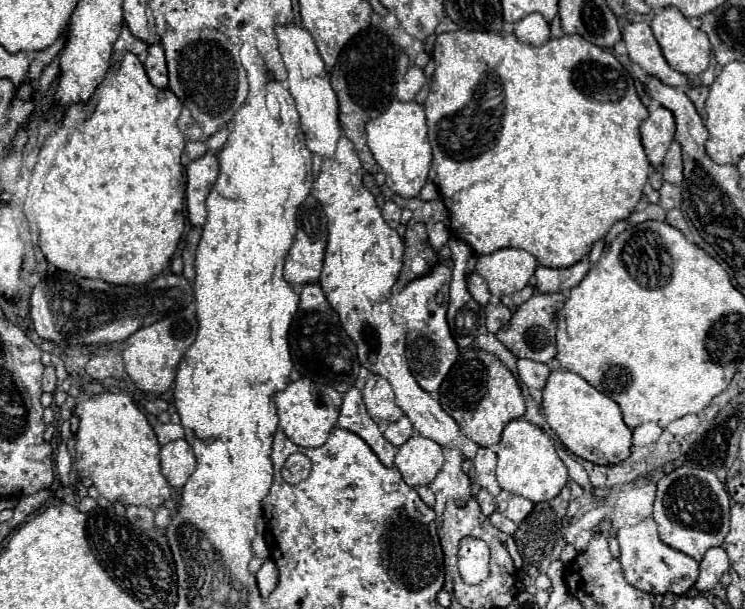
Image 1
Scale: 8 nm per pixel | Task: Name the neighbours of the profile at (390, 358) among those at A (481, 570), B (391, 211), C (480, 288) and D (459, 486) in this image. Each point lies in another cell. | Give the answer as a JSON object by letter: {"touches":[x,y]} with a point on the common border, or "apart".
{"A":"apart","B":{"touches":[384,219]},"C":"apart","D":{"touches":[449,447]}}

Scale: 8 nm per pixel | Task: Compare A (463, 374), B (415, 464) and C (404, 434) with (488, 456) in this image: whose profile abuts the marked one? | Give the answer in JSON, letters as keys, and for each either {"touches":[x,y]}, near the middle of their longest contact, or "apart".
{"A":{"touches":[488,447]},"B":"apart","C":"apart"}

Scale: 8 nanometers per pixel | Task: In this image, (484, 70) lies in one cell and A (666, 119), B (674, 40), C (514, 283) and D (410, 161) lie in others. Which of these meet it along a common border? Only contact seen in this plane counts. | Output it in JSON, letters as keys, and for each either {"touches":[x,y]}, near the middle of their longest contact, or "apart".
{"A":{"touches":[641,141]},"B":"apart","C":{"touches":[515,248]},"D":{"touches":[428,141]}}

